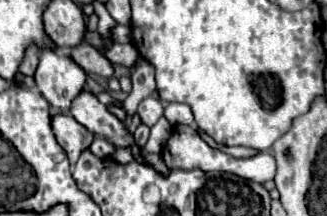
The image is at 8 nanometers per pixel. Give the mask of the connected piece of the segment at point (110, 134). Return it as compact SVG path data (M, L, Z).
M83 91L83 95L79 95L79 99L75 99L75 103L71 107L71 115L81 125L85 125L91 133L105 137L105 141L109 141L115 149L131 149L133 159L139 163L145 163L141 149L137 147L133 135L125 127L125 123L119 121L105 105L101 105L97 101L97 97L93 97L89 91Z

